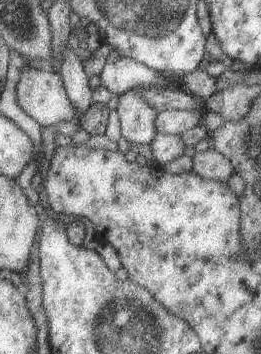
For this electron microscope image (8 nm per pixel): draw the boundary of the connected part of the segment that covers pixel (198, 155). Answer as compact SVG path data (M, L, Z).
M206 146L204 150L197 149L192 159L192 170L205 180L229 182L229 178L234 173L231 161L212 147Z

